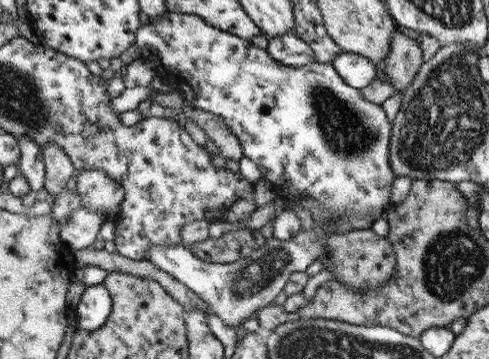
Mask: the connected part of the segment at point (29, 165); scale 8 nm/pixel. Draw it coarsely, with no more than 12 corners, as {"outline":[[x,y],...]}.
{"outline":[[26,135],[17,137],[18,171],[30,191],[46,183],[43,153]]}

